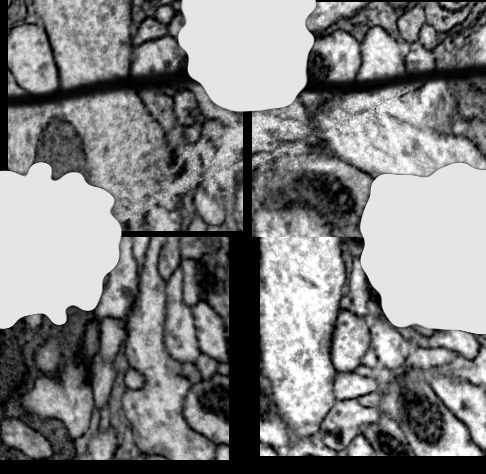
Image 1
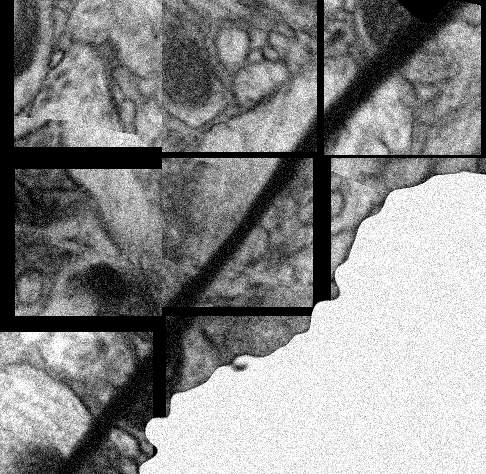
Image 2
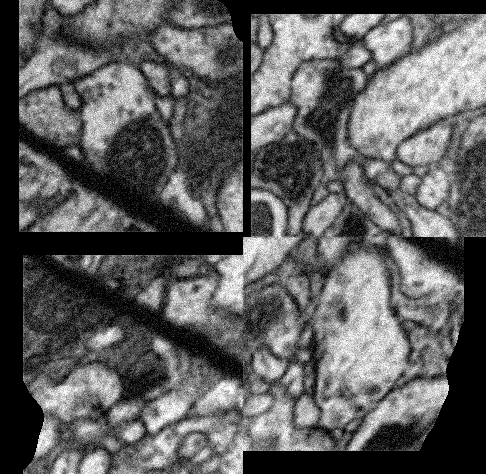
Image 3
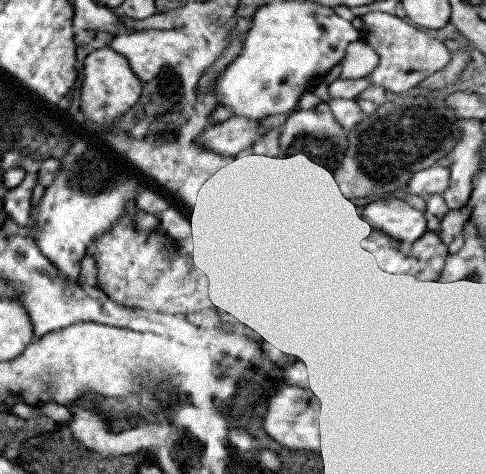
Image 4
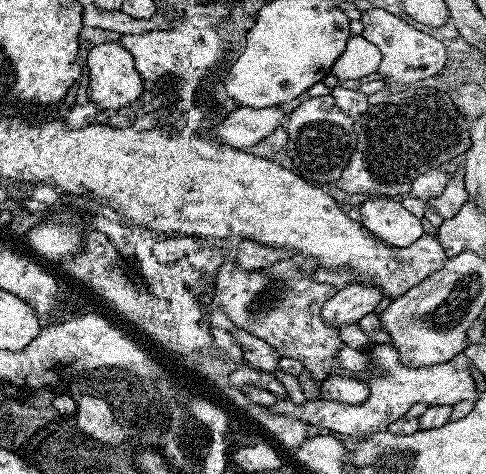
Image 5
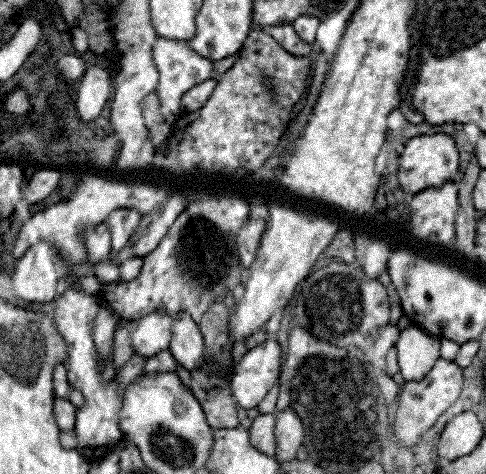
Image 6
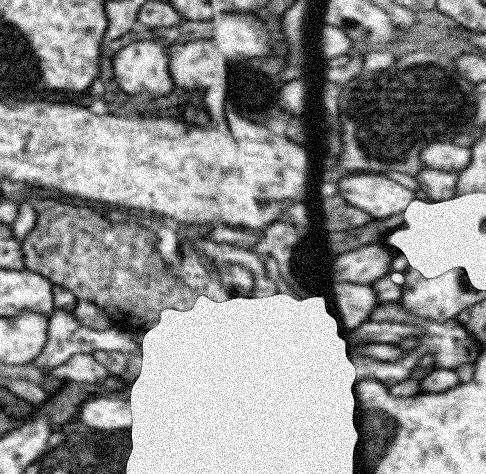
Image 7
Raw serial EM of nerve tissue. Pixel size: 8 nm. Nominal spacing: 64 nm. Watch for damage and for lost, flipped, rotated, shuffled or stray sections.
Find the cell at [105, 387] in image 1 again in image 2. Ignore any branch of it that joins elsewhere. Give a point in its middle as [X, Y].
[402, 176]

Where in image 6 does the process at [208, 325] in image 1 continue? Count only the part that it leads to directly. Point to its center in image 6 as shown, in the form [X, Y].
[185, 343]

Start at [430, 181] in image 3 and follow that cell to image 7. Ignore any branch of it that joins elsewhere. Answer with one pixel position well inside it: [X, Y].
[444, 156]

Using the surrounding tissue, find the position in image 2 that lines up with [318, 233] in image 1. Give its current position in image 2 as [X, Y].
[214, 186]

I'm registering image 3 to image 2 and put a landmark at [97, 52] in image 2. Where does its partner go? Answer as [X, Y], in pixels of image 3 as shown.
[311, 419]

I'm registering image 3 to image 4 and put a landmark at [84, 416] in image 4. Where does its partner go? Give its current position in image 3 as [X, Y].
[200, 277]

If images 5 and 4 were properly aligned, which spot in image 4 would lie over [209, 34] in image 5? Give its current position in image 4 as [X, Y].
[209, 35]

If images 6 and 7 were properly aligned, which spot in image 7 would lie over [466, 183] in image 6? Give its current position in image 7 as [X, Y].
[155, 32]

